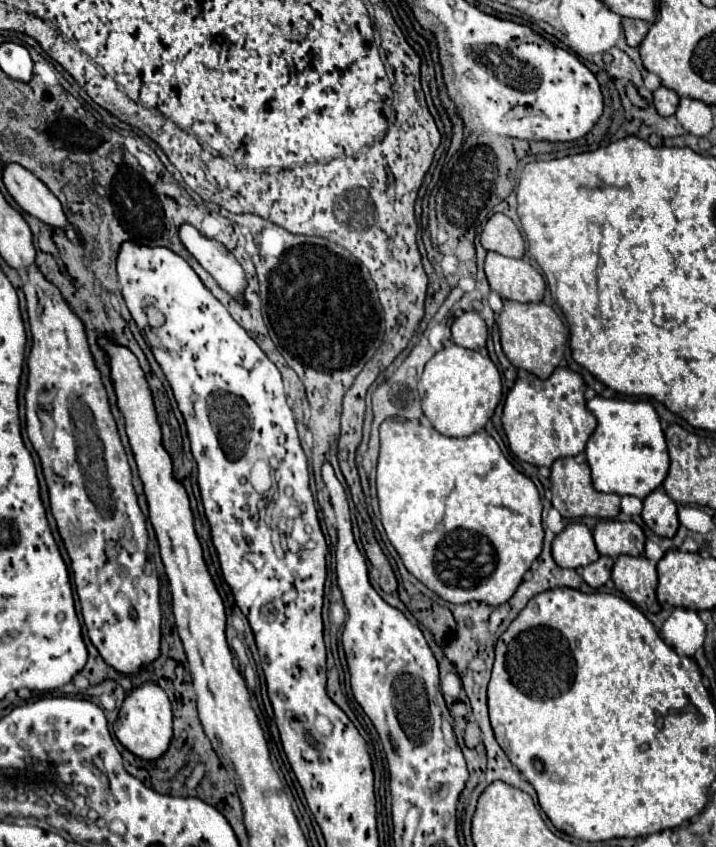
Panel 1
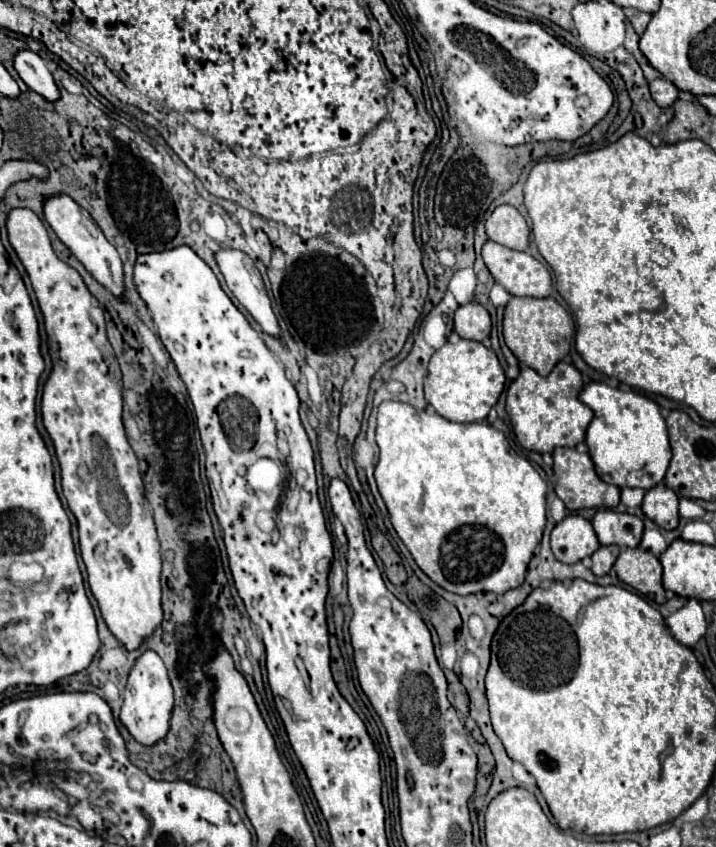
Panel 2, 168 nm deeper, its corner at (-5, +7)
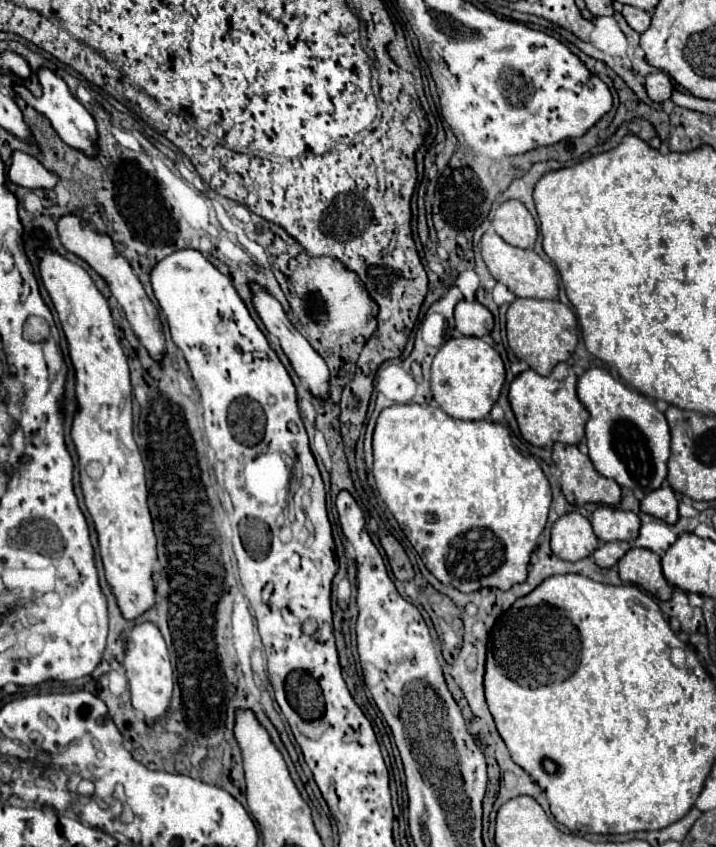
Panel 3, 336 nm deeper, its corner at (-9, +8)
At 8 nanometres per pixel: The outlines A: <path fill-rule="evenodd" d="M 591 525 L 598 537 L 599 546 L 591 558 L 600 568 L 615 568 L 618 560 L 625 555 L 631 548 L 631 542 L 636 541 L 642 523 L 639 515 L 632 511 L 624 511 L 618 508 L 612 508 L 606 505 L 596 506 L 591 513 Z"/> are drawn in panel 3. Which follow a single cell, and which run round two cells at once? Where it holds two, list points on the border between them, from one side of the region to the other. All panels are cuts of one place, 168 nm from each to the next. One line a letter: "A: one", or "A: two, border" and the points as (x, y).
A: two, border (599, 542), (625, 540), (630, 543)

